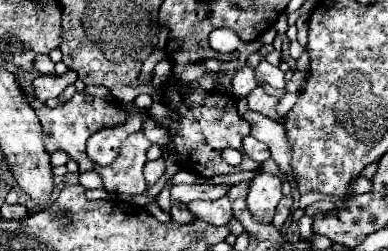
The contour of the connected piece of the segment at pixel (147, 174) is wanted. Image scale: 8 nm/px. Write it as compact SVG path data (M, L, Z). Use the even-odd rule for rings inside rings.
M156 159L156 161L148 161L146 167L144 167L144 179L146 179L146 185L154 185L166 171L166 165L164 165L164 159Z

